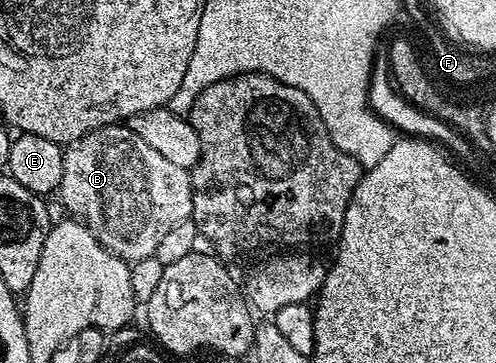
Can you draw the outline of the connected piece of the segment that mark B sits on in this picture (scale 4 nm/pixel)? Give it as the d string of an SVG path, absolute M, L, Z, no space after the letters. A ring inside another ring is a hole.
M115 125L101 127L89 131L84 137L69 144L63 150L64 177L60 181L56 195L62 198L73 218L82 220L113 255L120 256L127 263L135 263L141 259L153 259L156 245L180 221L191 218L194 214L194 185L190 182L190 171L180 165L172 165L152 145L140 141L136 133L130 131L129 126Z

